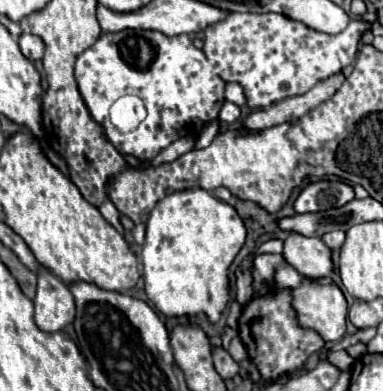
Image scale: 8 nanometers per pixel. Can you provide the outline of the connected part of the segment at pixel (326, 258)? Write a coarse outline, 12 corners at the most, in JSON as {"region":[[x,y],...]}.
{"region":[[291,233],[283,257],[309,279],[333,271],[331,249],[321,237]]}

